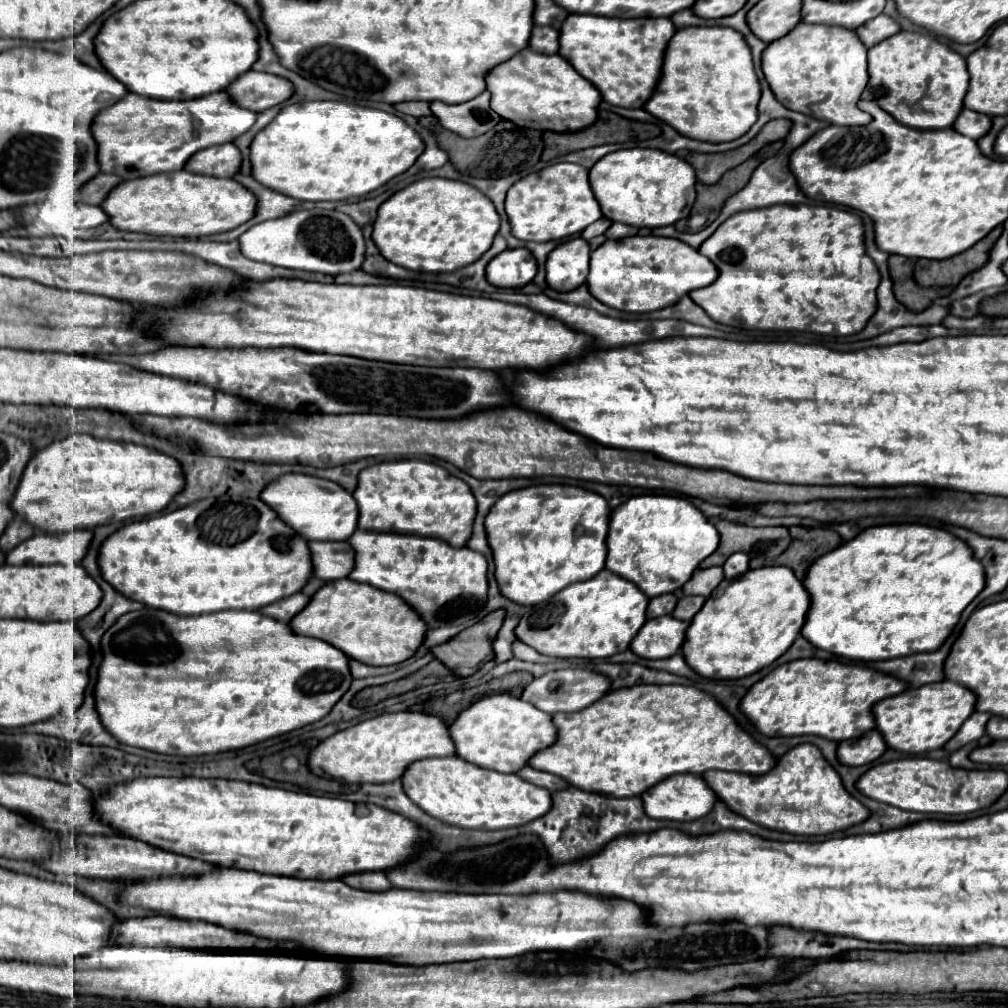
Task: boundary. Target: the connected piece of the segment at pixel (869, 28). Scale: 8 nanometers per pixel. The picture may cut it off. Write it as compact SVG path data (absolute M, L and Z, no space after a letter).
M877 15L875 19L871 19L869 23L863 23L861 27L855 29L855 33L859 35L859 39L865 43L865 47L873 47L877 43L881 43L883 39L899 33L901 27L895 19L887 17L887 15Z

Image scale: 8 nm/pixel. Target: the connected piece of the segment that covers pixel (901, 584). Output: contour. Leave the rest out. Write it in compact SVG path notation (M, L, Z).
M893 523L869 527L855 539L815 559L805 573L803 585L811 595L811 607L801 635L813 647L833 655L853 661L877 661L941 647L961 611L983 589L985 573L967 543L949 531L919 523Z

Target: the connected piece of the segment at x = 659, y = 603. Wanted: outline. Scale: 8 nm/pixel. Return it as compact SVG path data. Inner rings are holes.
M673 593L653 597L653 599L649 599L649 611L647 611L647 619L661 617L661 615L671 615L675 605L677 605L677 597L675 597Z

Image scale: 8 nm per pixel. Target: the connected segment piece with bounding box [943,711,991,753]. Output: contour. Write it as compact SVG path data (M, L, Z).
M975 711L967 721L965 721L965 727L961 727L961 731L957 731L957 735L953 735L953 739L943 747L947 753L953 753L953 751L957 751L959 747L963 747L963 745L967 745L967 743L971 743L971 741L977 741L985 731L983 731L983 727L985 727L985 723L987 723L987 719L989 719L991 715L989 713L979 713L979 711Z

